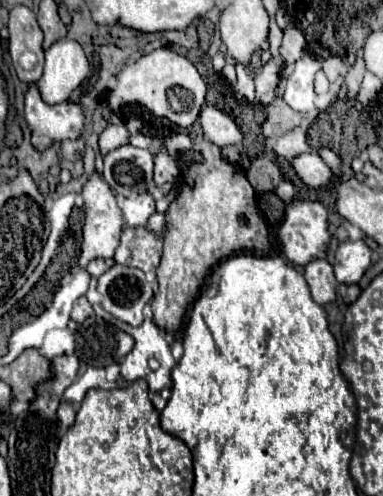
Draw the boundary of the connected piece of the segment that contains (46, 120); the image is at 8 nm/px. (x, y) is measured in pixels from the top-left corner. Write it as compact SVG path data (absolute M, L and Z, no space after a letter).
M31 85L25 95L25 121L33 131L31 143L41 151L53 141L77 139L83 131L81 107L75 103L47 105L41 101L37 85Z

